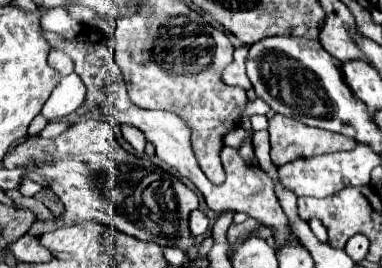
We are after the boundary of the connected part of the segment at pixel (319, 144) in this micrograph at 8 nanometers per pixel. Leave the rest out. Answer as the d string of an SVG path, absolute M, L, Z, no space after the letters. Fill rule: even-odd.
M274 114L268 120L270 132L270 158L276 166L292 162L296 158L308 158L318 154L330 154L340 150L352 150L358 142L338 132L328 132L312 126L304 126L294 118Z

